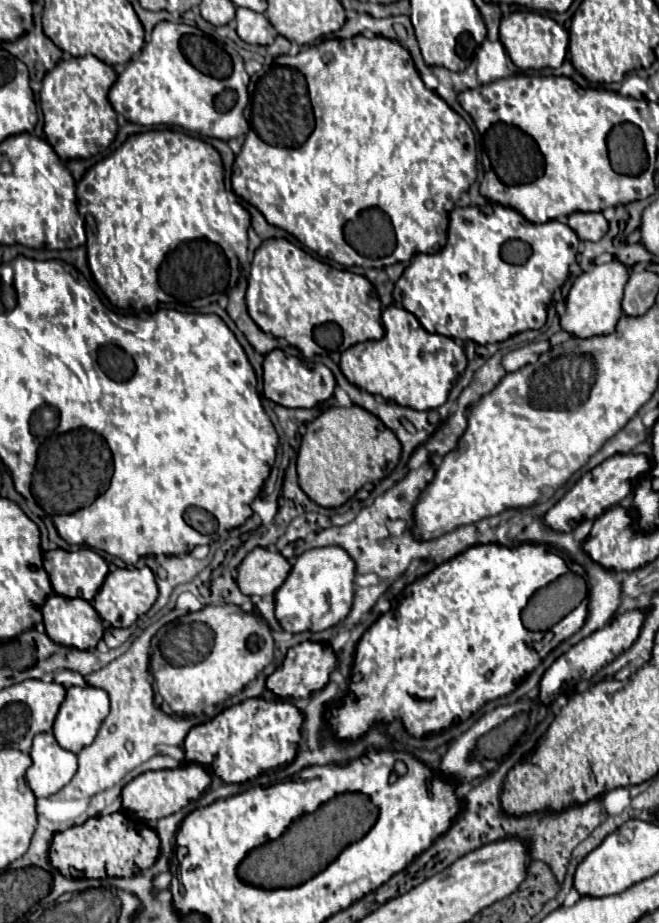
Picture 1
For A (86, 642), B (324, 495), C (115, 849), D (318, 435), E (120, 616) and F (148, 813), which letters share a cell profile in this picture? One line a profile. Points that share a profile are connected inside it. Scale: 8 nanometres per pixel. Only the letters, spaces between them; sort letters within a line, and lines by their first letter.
A
B D
C
E
F

